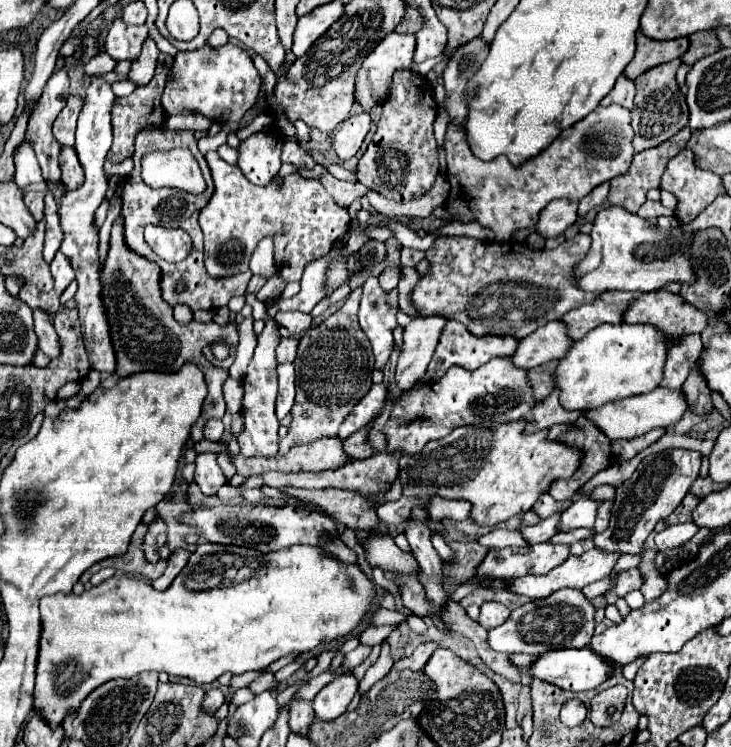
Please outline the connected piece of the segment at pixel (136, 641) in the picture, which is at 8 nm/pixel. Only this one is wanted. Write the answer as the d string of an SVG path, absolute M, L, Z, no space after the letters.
M293 546L285 552L277 552L277 554L267 554L267 556L281 556L281 568L277 570L269 570L267 566L261 566L253 572L251 578L239 582L239 584L231 584L231 586L217 586L217 588L207 588L207 590L191 590L185 584L185 570L173 580L173 584L163 590L157 592L153 590L153 586L149 582L145 582L143 578L131 578L131 576L113 576L105 582L101 582L99 586L93 586L91 590L85 590L83 594L53 594L53 596L45 596L39 602L39 610L41 610L41 646L39 646L39 654L37 654L37 682L35 682L35 690L33 690L33 708L37 714L41 714L41 718L45 718L45 722L49 722L49 726L53 726L53 730L57 730L57 726L63 724L63 720L77 710L77 706L101 684L115 680L115 678L133 678L145 670L155 670L155 672L167 672L169 676L181 676L181 678L189 678L197 684L209 684L213 680L217 680L221 674L231 672L231 674L245 674L251 670L263 670L269 664L273 664L275 660L279 660L281 656L287 656L291 652L309 652L313 648L317 648L321 642L333 642L345 634L349 634L353 628L357 628L369 608L369 604L373 602L373 584L365 578L365 574L359 570L359 566L353 564L343 564L337 558L329 556L323 548L317 546Z

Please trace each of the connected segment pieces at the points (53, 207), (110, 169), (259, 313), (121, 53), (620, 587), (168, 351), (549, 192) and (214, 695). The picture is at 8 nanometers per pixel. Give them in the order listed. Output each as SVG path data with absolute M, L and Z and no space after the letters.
M45 194L45 260L51 262L55 257L55 252L61 246L61 226L59 226L59 218L57 218L57 204L53 200L53 194Z
M127 158L127 160L119 162L119 164L113 164L113 162L107 160L105 166L103 166L103 170L105 170L105 176L107 176L107 178L113 178L113 176L125 176L125 174L129 174L129 172L133 170L133 160Z
M248 294L245 298L246 303L252 307L252 316L254 319L265 319L265 330L259 336L255 354L247 366L247 374L243 378L243 418L245 418L245 428L237 436L237 442L241 446L243 456L273 456L279 450L279 420L275 416L275 398L277 398L277 360L275 360L275 350L277 342L281 340L279 336L279 326L274 318L266 314L267 305L257 300L255 295Z
M121 18L113 22L109 34L105 38L107 54L115 60L137 60L141 52L141 44L149 36L147 26L125 26Z
M625 570L615 578L615 584L611 590L615 590L619 596L627 596L631 590L639 590L643 584L641 570Z
M121 218L115 222L111 230L111 242L109 242L109 254L105 262L105 270L101 276L103 286L103 302L107 308L107 318L111 324L113 334L113 346L117 354L117 370L115 374L119 378L137 374L137 372L177 372L185 362L193 362L201 368L207 384L207 398L203 402L201 418L193 424L191 438L193 442L203 440L203 426L211 418L223 418L225 414L225 400L223 400L223 382L227 380L229 372L223 368L211 366L211 362L201 354L203 346L215 344L223 338L225 344L235 346L239 340L237 328L229 322L227 326L219 328L215 322L201 324L191 320L189 324L179 324L173 318L173 312L167 302L163 302L159 292L159 266L155 262L149 262L135 252L131 252L125 246L123 240L123 222Z
M611 104L607 108L597 106L589 116L573 124L571 128L563 130L557 140L543 150L539 156L529 160L527 164L513 168L507 158L497 158L493 162L483 162L473 158L469 144L465 140L465 130L459 130L455 126L447 128L445 134L445 150L447 150L447 180L451 184L449 198L445 200L443 206L435 208L437 218L445 220L459 220L459 222L473 222L477 220L479 224L491 228L495 232L497 242L507 242L511 238L513 230L519 228L529 228L537 224L539 212L555 198L569 198L569 200L581 200L585 198L595 186L609 182L621 174L627 174L631 160L633 160L633 130L631 130L631 114L623 106Z
M209 690L209 692L203 696L201 710L207 712L207 714L213 714L213 712L219 710L221 704L223 704L223 692L221 692L221 690Z

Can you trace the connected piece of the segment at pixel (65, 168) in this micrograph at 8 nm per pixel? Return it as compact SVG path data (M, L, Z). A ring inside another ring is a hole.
M63 146L63 152L59 156L61 166L61 182L67 190L75 190L83 182L83 168L79 164L79 158L71 146Z

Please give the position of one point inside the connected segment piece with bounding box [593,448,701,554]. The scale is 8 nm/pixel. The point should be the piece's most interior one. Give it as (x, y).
(661, 481)

